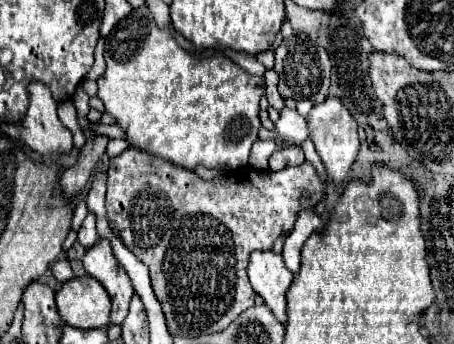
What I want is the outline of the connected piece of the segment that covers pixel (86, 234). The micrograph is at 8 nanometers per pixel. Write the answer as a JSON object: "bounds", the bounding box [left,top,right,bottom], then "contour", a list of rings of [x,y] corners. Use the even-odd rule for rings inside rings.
{"bounds":[77,214,97,250],"contour":[[[87,214],[87,218],[83,220],[83,224],[81,224],[81,228],[79,228],[79,238],[77,238],[77,242],[85,248],[85,250],[89,250],[95,242],[97,242],[97,232],[95,232],[95,214]]]}

